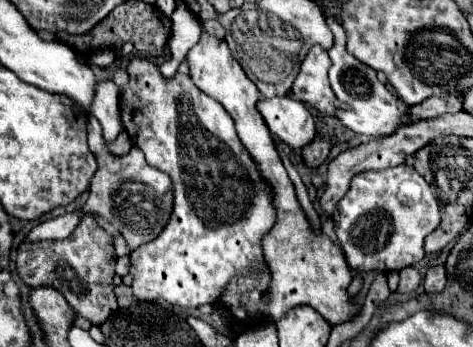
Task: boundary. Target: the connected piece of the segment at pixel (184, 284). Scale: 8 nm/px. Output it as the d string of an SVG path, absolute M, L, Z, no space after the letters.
M141 58L131 60L131 64L127 66L127 70L129 70L131 80L123 88L121 100L119 100L121 120L123 120L123 126L125 126L125 132L143 150L143 154L147 158L147 164L153 166L153 168L157 168L157 170L161 170L161 172L165 172L173 180L173 212L171 212L171 218L167 222L167 228L163 228L161 234L155 240L143 244L143 246L139 246L137 250L131 252L131 270L129 270L129 274L133 276L133 282L131 282L133 294L139 300L157 300L157 298L163 298L169 304L181 306L181 308L199 308L201 304L215 304L219 300L219 296L225 292L229 280L233 280L235 276L255 276L255 274L261 274L265 270L267 262L265 262L265 256L263 256L263 236L277 222L277 210L273 206L273 188L265 182L265 178L261 176L259 166L255 164L255 160L251 158L251 154L245 150L243 142L239 140L239 136L235 132L235 126L233 126L233 120L225 112L225 108L217 100L213 100L211 96L205 96L205 92L201 92L191 82L191 78L187 74L179 74L177 72L171 80L167 80L167 78L163 78L159 74L159 70L157 70L155 64L151 64L147 60L141 60Z

